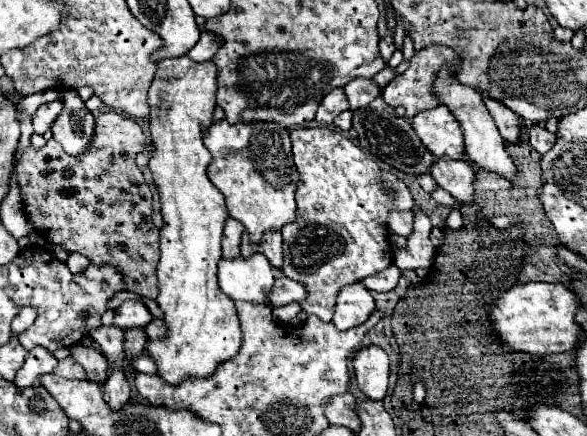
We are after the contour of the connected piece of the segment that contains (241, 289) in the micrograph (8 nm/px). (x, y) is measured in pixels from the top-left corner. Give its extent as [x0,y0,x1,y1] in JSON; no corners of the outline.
[219,253,273,303]

